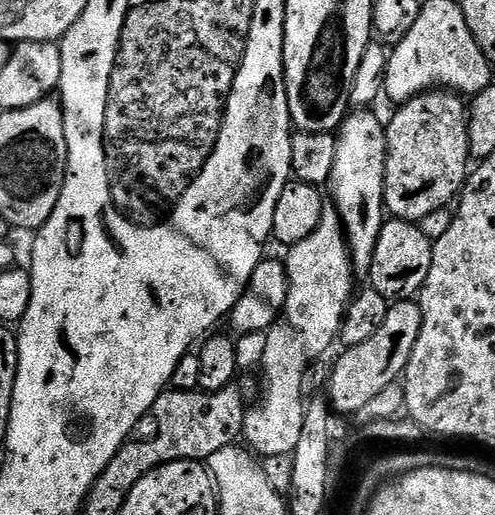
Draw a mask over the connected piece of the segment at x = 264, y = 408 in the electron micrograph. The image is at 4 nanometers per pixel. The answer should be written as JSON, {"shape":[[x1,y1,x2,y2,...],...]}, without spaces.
{"shape":[[324,207,317,230,313,230,309,238,290,245,288,252,291,253,285,256,285,263,291,285,281,313,282,322,276,322,266,331,267,341,261,365,263,401,256,408,248,407,243,420,242,439,248,440,246,443,263,458,290,457,297,442,301,442,305,407,301,378,305,378,305,370,310,364,326,357,331,343,336,343,347,305,353,296,351,251,336,207]]}

